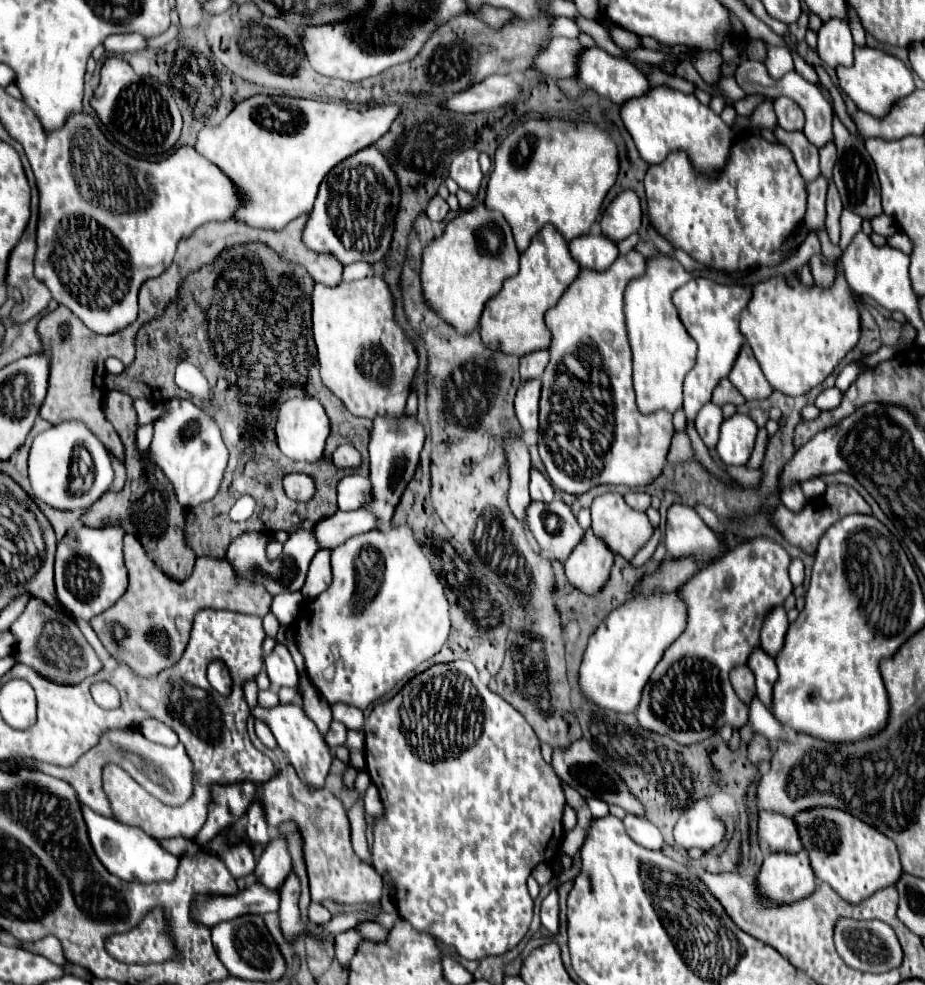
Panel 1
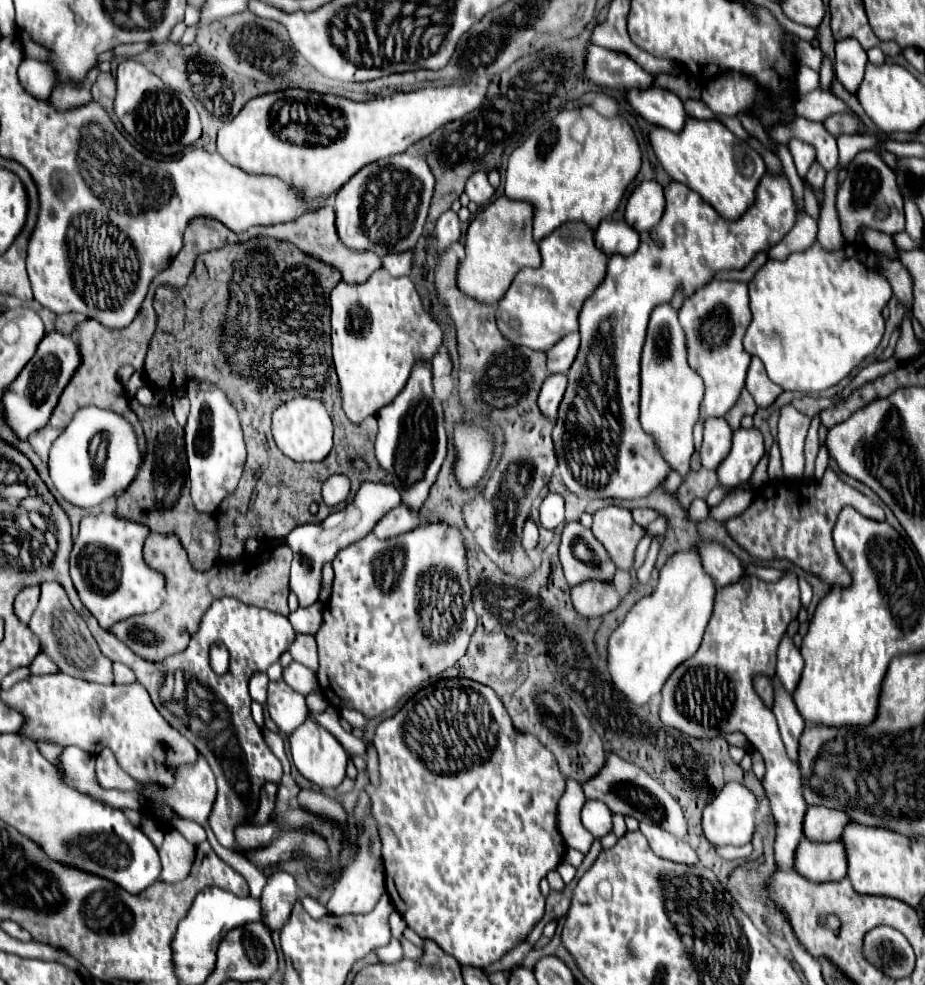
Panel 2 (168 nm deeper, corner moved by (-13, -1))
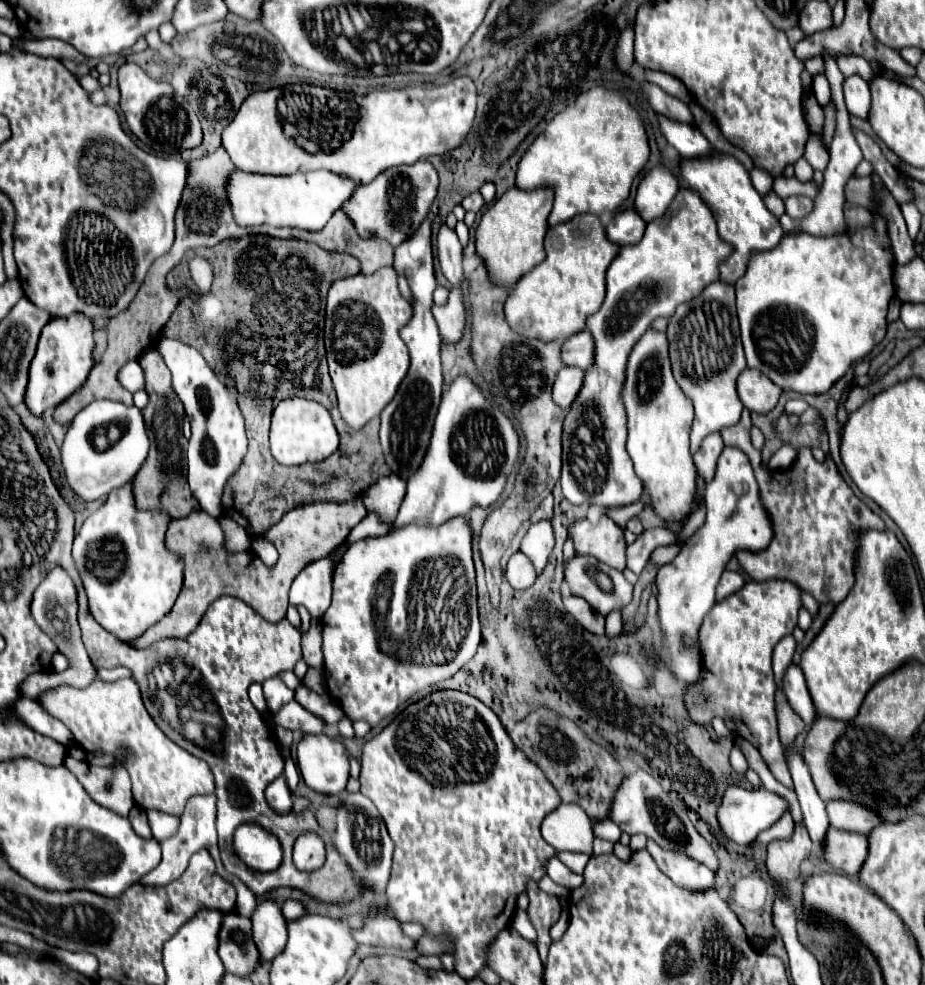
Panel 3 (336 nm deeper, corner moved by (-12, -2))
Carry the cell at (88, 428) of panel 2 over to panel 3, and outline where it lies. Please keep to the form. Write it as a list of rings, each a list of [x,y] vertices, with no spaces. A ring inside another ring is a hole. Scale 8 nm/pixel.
[[[95,400],[85,406],[71,422],[65,442],[61,446],[63,468],[69,486],[85,502],[109,494],[113,488],[127,484],[149,452],[149,436],[141,410],[125,406],[115,400]]]

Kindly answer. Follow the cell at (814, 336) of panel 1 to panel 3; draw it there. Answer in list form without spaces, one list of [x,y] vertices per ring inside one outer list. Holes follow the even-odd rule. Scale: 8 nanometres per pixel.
[[[873,214],[869,226],[847,230],[835,236],[795,234],[763,252],[753,252],[745,276],[735,284],[741,342],[749,368],[761,370],[773,384],[799,394],[827,392],[853,362],[865,358],[887,330],[887,308],[895,294],[895,256],[887,236],[887,220]]]

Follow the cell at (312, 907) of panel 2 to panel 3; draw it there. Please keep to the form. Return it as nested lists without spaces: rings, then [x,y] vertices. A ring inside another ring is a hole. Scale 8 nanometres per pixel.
[[[287,900],[287,902],[281,906],[281,912],[283,912],[283,918],[289,922],[289,920],[295,920],[295,918],[301,918],[301,916],[305,914],[305,908],[301,906],[301,902]]]

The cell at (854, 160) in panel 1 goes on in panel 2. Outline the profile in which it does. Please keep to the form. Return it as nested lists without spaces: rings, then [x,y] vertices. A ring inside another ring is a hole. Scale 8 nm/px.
[[[872,149],[858,151],[858,155],[850,161],[846,171],[848,175],[836,195],[836,207],[838,207],[844,239],[854,241],[854,235],[860,227],[870,227],[888,235],[904,231],[904,207],[902,207],[904,201],[896,185],[896,175],[880,159],[880,155]]]

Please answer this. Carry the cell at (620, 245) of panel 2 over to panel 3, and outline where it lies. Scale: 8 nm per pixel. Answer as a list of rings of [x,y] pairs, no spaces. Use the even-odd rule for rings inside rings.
[[[621,210],[607,224],[607,238],[619,246],[637,244],[643,238],[645,222],[635,210]]]

